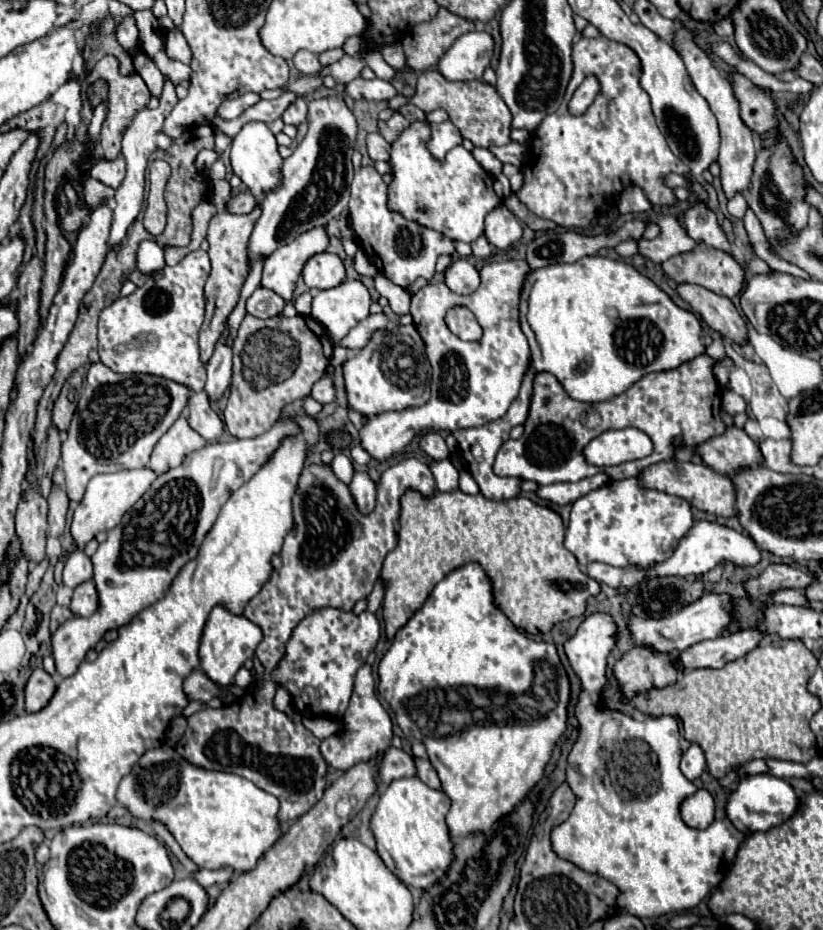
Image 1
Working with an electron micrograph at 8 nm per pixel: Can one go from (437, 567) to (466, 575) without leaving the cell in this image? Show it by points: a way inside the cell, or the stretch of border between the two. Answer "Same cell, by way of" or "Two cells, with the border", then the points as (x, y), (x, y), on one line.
Two cells, with the border (412, 616), (423, 606), (433, 588), (449, 572), (471, 562), (481, 564), (489, 575), (492, 582), (495, 604), (505, 614)

